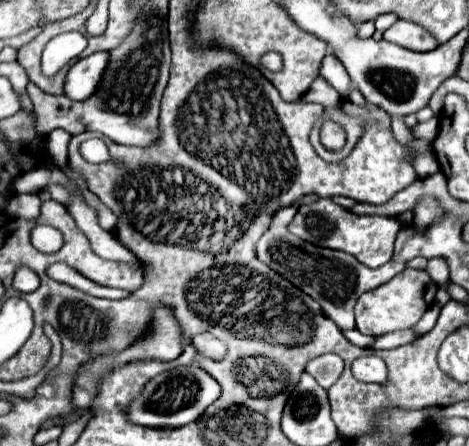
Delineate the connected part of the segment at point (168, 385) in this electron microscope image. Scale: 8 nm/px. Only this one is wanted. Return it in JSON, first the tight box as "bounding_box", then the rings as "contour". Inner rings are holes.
{"bounding_box":[130,366,220,428],"contour":[[[184,366],[184,368],[174,368],[170,372],[164,372],[162,378],[152,378],[142,396],[132,402],[130,406],[130,420],[142,426],[152,426],[152,428],[178,428],[184,426],[186,422],[194,422],[202,416],[202,412],[220,396],[220,384],[212,380],[204,370],[194,368],[194,366]]]}

